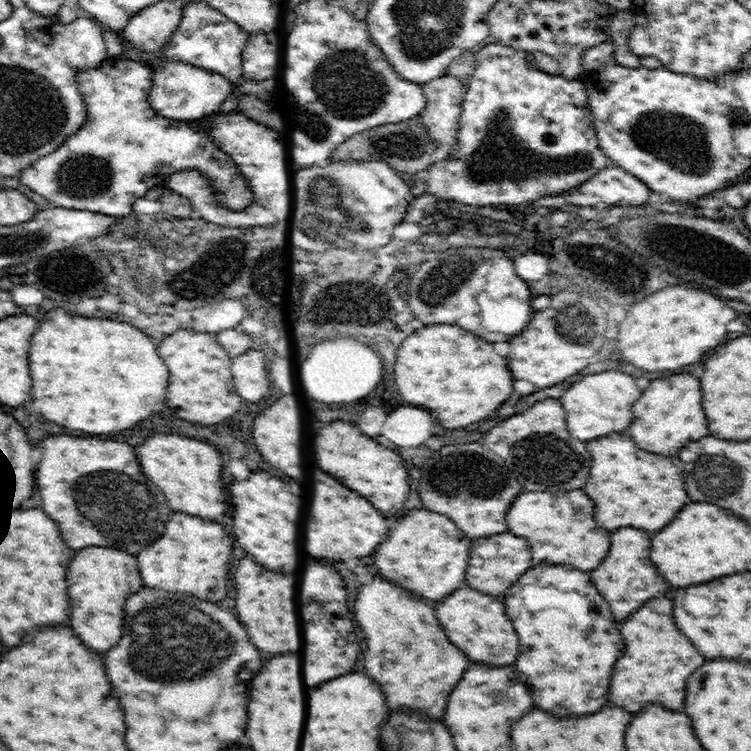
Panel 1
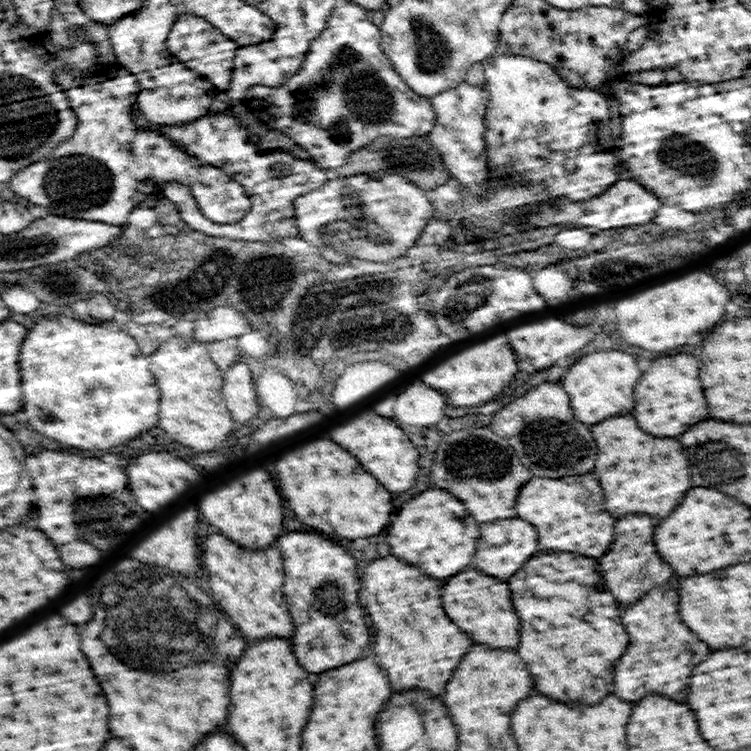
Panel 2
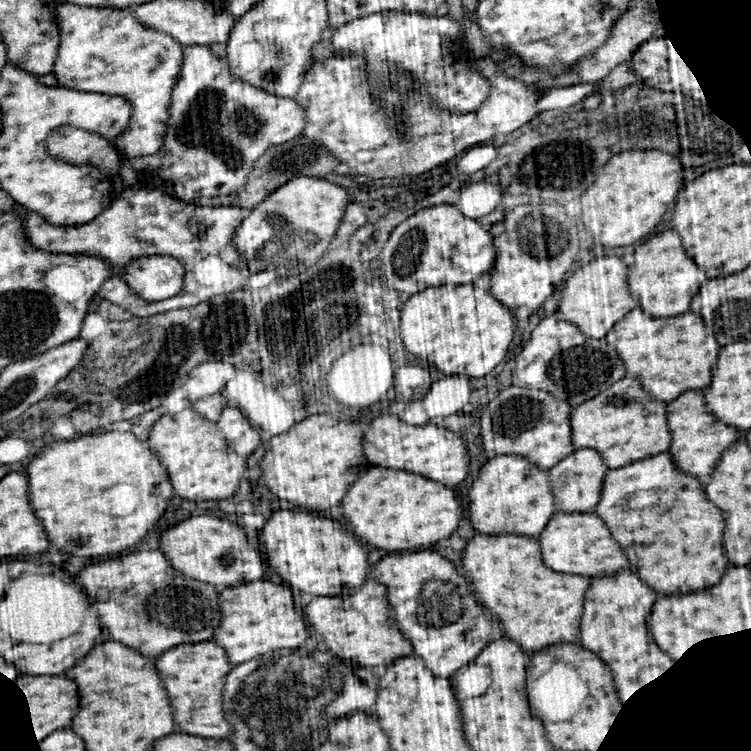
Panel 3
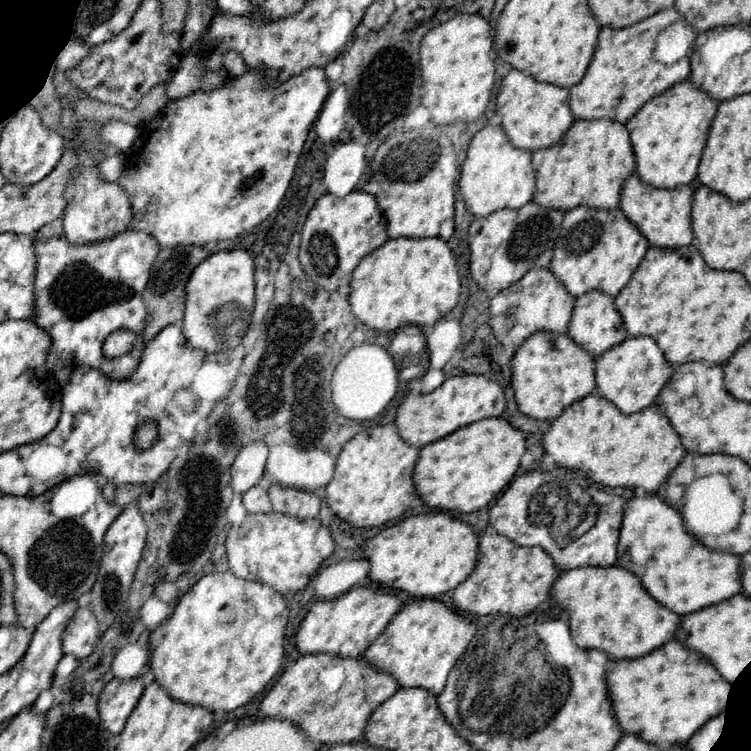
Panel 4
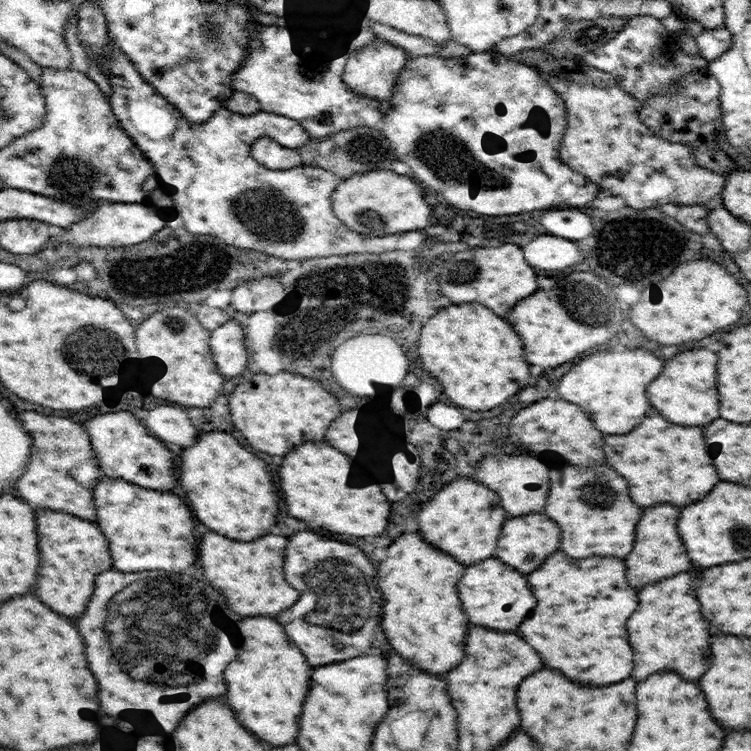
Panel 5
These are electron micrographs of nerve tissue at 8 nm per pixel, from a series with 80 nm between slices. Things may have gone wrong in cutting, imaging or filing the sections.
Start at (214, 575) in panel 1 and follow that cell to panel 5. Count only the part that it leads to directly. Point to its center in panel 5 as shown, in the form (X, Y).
(148, 531)

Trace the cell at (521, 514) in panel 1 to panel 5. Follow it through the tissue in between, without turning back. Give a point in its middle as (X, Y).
(593, 505)

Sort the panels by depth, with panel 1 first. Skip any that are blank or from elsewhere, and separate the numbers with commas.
1, 2, 3, 4, 5

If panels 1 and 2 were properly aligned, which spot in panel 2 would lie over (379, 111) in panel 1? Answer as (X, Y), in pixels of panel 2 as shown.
(397, 122)

